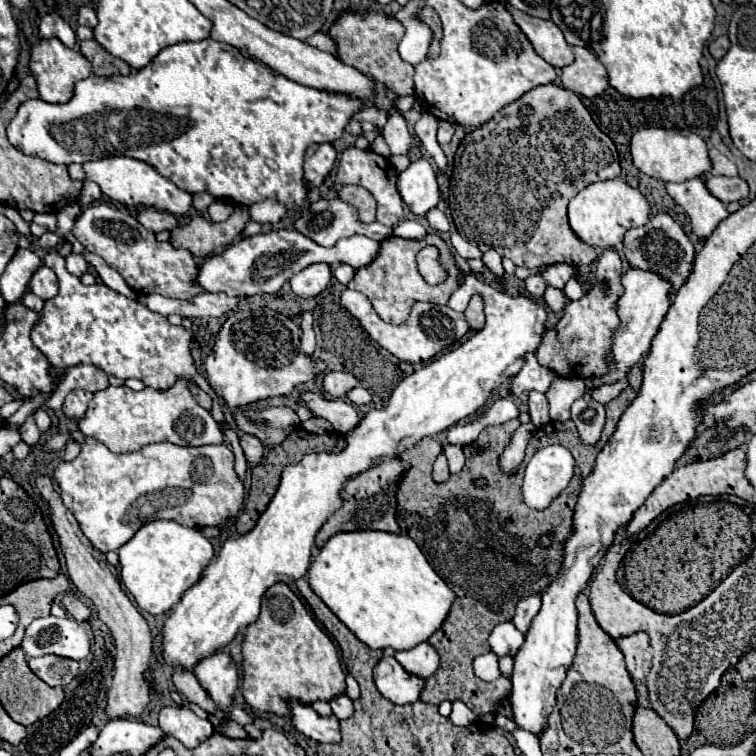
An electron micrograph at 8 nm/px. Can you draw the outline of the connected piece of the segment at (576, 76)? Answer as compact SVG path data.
M572 47L574 63L562 67L562 85L584 97L596 97L608 87L608 75L604 65L586 47Z

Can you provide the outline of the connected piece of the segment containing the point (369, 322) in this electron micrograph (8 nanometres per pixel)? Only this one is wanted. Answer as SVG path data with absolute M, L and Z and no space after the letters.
M346 289L342 293L342 307L346 311L350 311L366 329L366 333L384 349L388 349L394 357L398 357L400 361L406 363L420 363L420 361L430 361L434 355L438 355L440 351L452 347L456 341L460 341L468 331L470 325L464 317L464 313L456 313L454 309L450 309L448 305L436 305L436 303L416 303L412 307L412 313L408 317L408 321L404 321L402 325L388 325L384 323L376 311L372 309L368 297L364 297L360 291L352 291Z

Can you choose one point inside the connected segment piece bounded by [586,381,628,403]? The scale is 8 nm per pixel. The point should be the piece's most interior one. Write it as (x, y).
(603, 394)

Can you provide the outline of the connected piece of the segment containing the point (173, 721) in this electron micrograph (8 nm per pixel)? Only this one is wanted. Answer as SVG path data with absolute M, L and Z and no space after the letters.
M164 705L158 713L158 727L190 749L214 733L212 723L200 719L188 705Z

